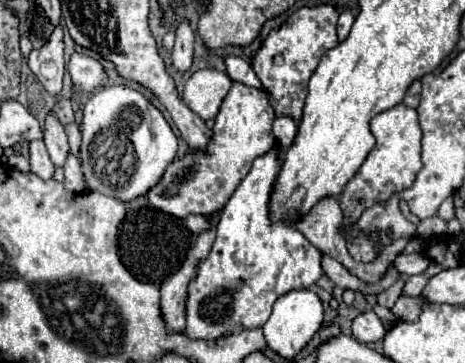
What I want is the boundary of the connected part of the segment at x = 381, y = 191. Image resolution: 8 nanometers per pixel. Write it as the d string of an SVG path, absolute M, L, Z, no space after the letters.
M398 104L398 106L390 108L390 110L386 110L386 112L372 118L370 130L376 138L376 146L368 154L366 162L356 172L356 176L344 186L342 196L340 196L340 208L342 208L342 214L344 214L342 236L346 238L350 256L356 262L372 262L380 254L380 248L378 248L380 238L378 238L376 230L370 232L370 234L360 232L356 236L350 232L354 228L354 222L358 222L358 218L362 216L362 210L368 210L374 204L386 202L386 198L390 198L394 192L408 190L414 184L414 178L416 178L418 170L422 168L422 162L420 162L422 130L420 130L418 114L416 114L414 108L408 108L404 104Z

